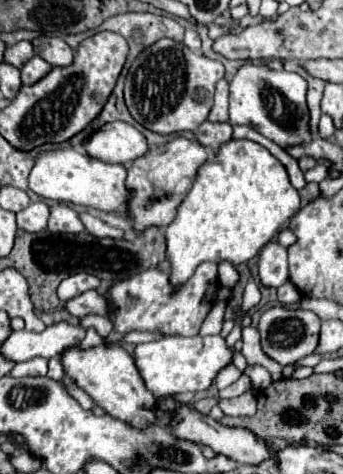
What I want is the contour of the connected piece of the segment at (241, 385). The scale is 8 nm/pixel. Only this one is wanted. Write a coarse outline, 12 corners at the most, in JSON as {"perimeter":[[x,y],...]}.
{"perimeter":[[242,375],[234,385],[220,391],[222,397],[236,397],[252,389],[250,379]]}

